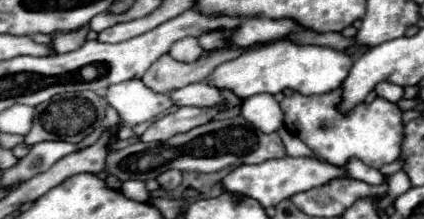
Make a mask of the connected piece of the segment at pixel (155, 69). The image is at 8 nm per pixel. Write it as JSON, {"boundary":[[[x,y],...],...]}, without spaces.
{"boundary":[[[215,51],[209,55],[209,59],[197,59],[193,63],[179,63],[171,59],[169,55],[159,57],[149,71],[141,77],[145,87],[151,91],[169,95],[169,91],[175,91],[177,87],[185,87],[189,83],[199,83],[205,81],[205,77],[221,63],[229,59],[237,59],[237,55],[243,55],[245,51]]]}

